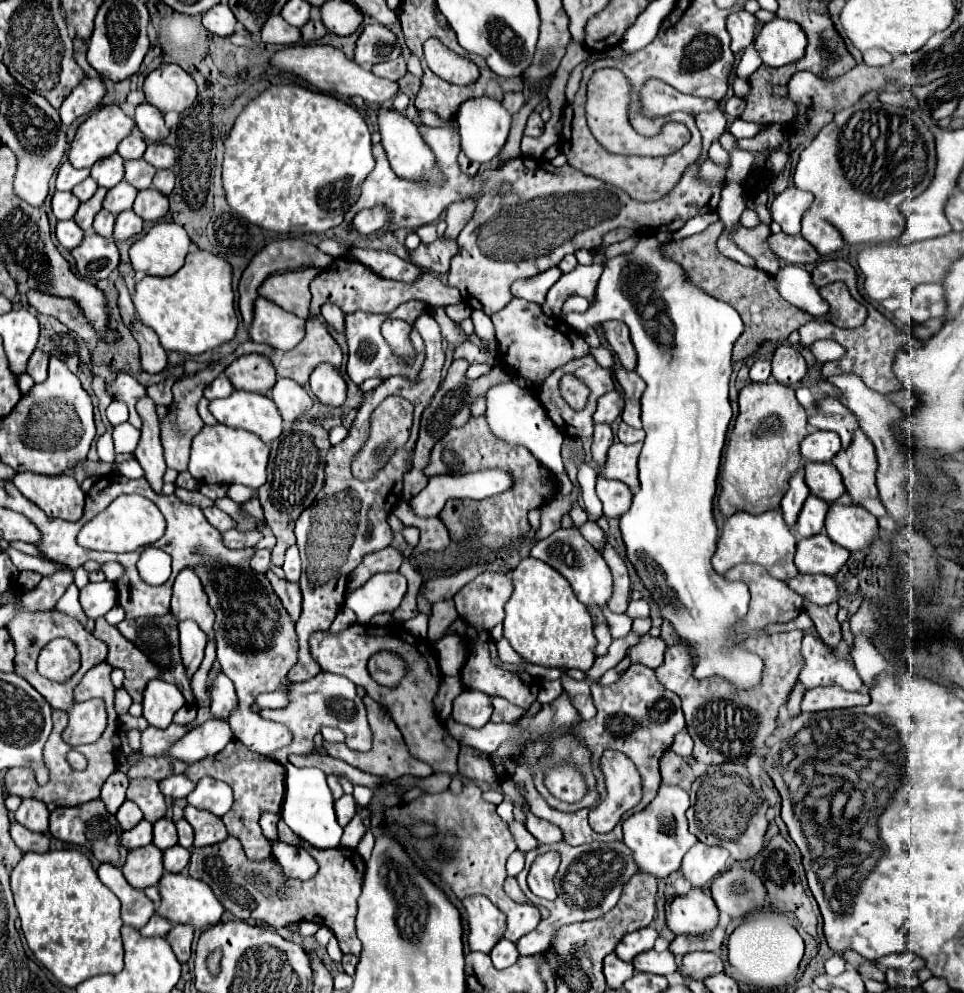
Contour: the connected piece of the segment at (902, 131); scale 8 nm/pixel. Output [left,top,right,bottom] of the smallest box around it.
[793,101,935,255]

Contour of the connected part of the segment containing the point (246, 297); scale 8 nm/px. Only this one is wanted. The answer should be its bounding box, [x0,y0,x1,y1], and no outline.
[239,239,333,327]

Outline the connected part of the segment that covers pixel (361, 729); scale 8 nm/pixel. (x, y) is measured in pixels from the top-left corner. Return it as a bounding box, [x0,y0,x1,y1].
[259,671,373,765]

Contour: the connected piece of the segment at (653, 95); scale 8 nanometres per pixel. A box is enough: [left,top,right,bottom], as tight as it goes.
[641,79,715,115]

